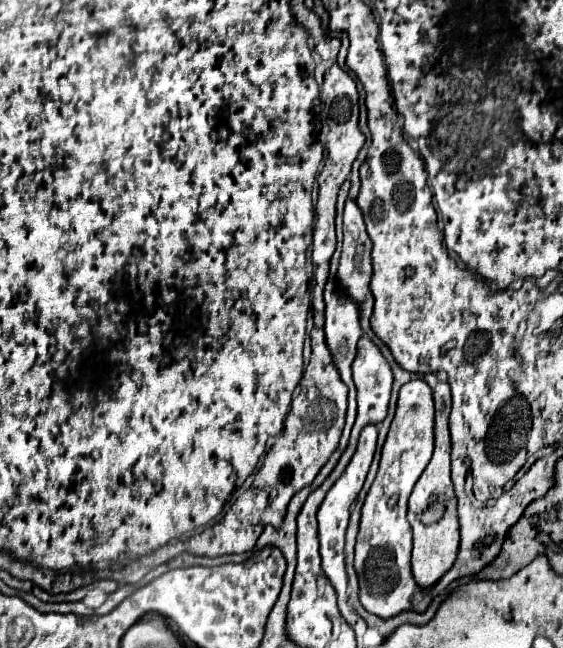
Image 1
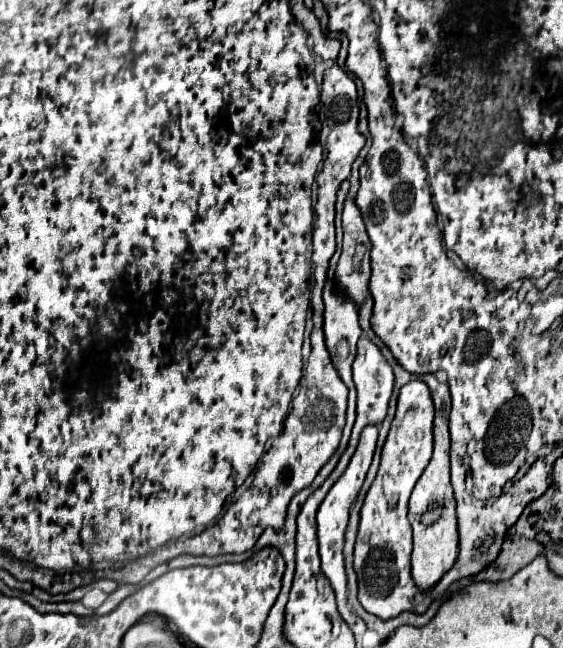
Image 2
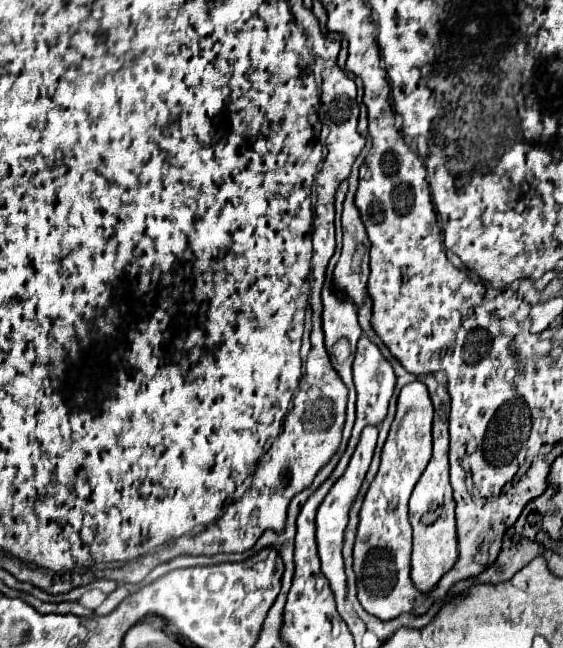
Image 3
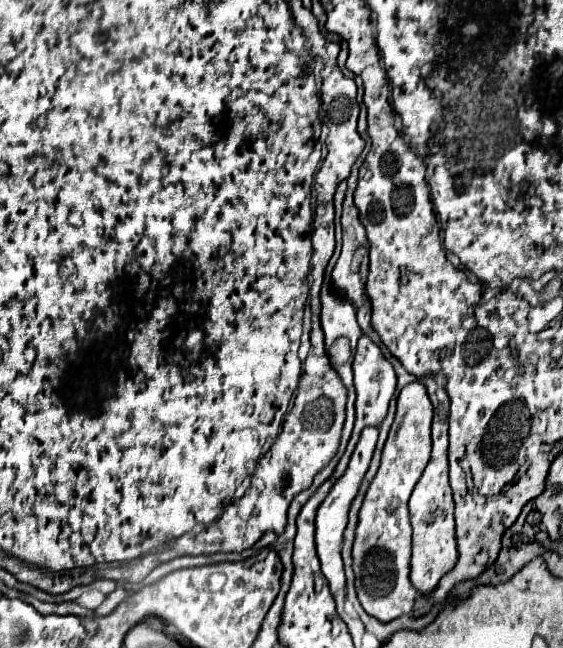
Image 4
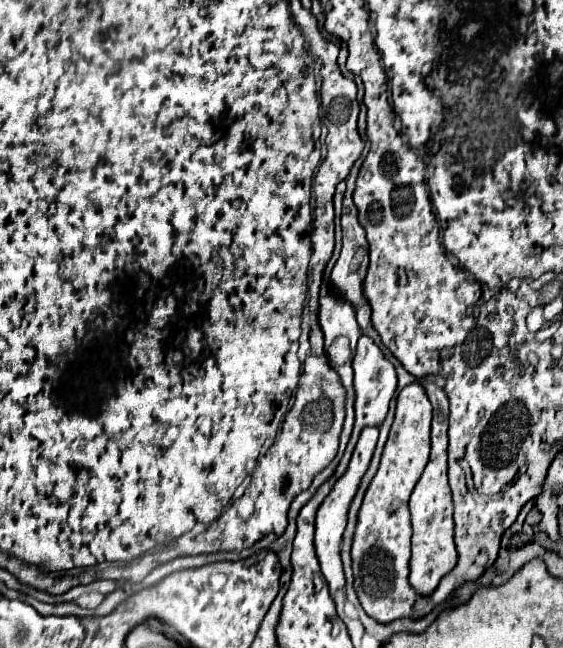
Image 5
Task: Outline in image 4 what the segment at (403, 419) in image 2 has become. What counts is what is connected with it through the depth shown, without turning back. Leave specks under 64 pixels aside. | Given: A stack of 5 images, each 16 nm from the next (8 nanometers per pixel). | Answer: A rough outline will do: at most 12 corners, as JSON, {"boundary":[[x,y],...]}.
{"boundary":[[422,382],[400,390],[358,528],[412,548],[408,498],[432,452]]}

